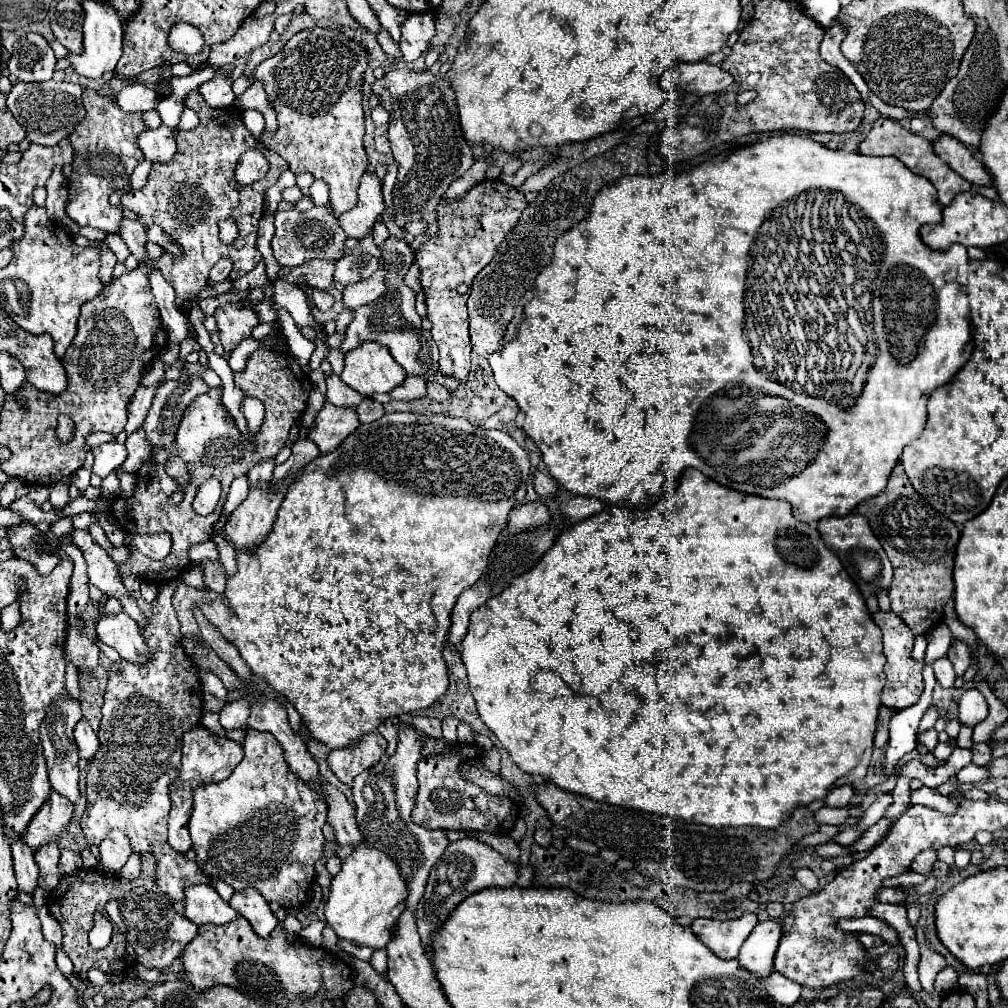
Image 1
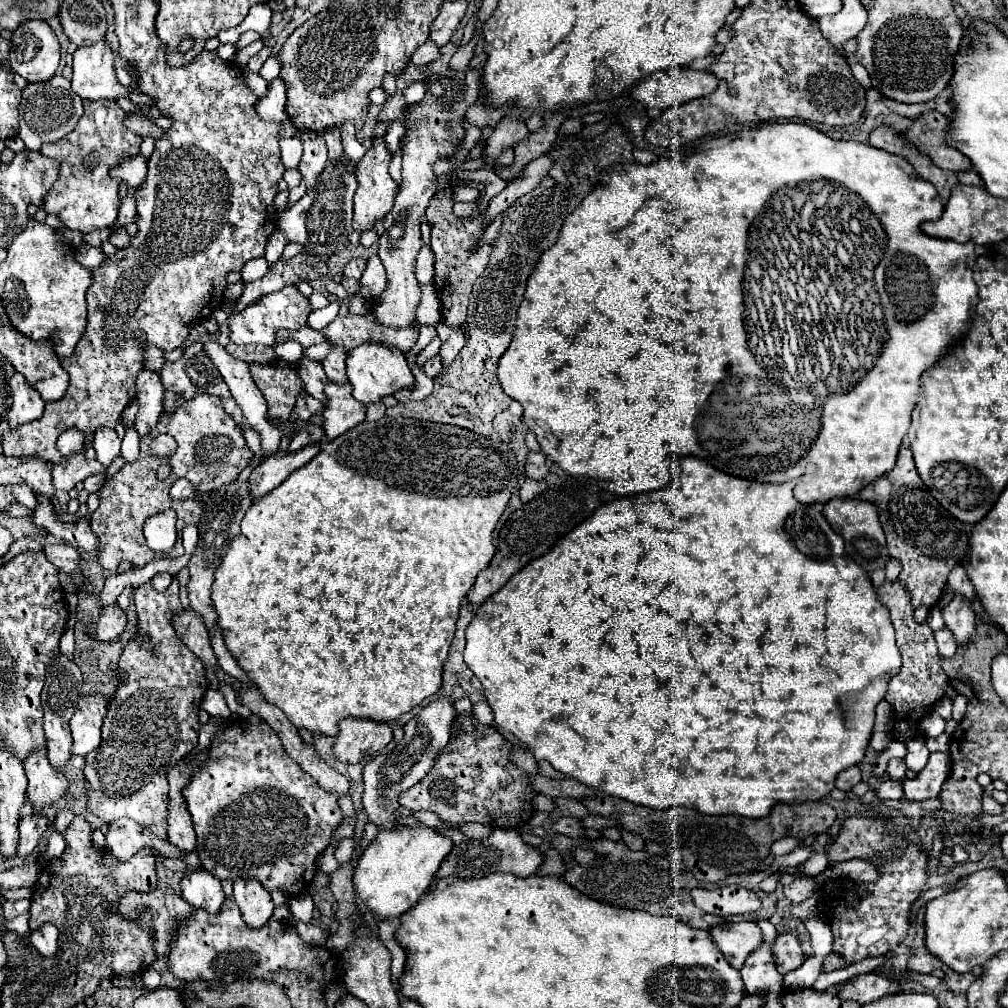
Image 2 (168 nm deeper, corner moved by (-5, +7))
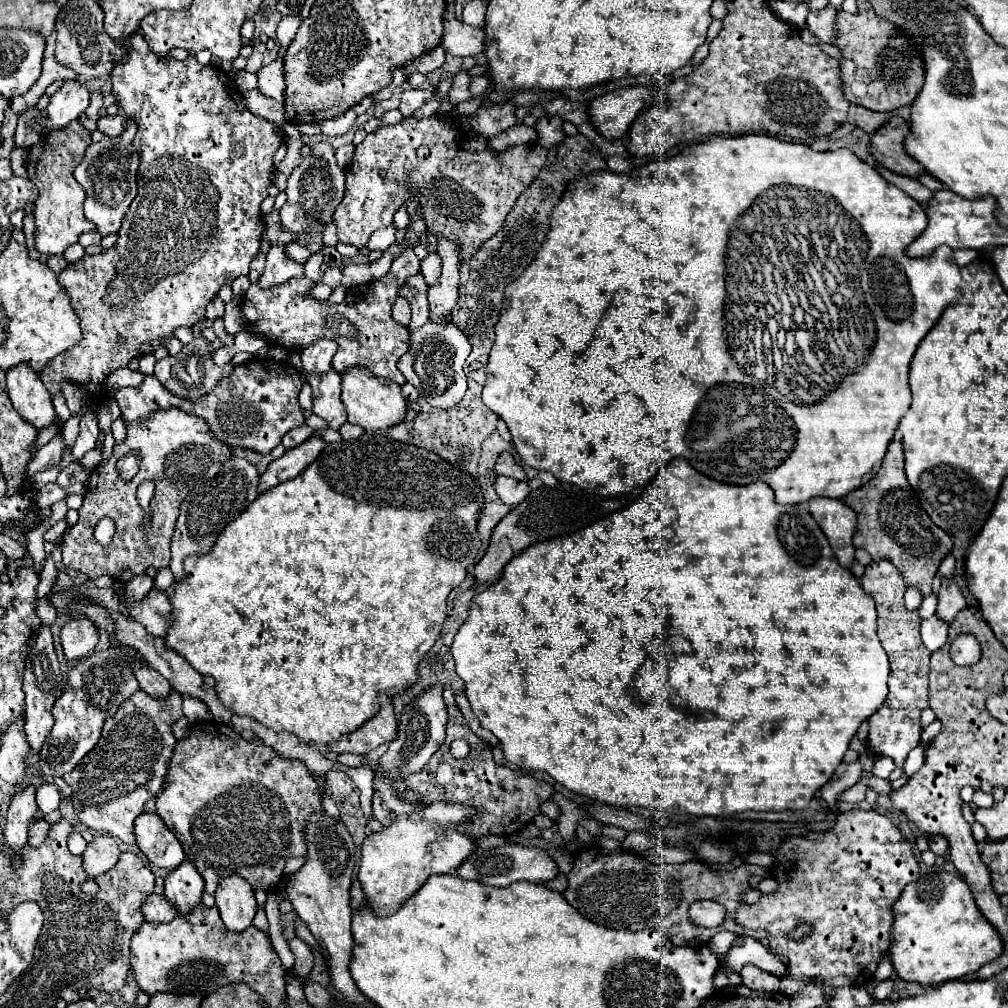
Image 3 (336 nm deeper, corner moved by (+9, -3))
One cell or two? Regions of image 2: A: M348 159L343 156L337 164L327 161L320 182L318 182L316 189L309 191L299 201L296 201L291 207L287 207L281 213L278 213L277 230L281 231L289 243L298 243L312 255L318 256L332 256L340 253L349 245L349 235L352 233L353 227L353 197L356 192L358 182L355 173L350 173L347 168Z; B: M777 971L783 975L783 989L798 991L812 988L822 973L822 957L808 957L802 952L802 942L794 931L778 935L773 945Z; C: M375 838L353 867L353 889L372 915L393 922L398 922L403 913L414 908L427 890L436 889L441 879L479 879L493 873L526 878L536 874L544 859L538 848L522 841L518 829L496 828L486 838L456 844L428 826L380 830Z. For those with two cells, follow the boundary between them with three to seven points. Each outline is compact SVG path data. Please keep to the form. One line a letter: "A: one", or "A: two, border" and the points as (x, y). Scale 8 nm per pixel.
A: one
B: two, border (807, 956), (801, 965), (793, 968), (783, 976)
C: two, border (453, 844), (442, 859), (428, 885), (429, 889)

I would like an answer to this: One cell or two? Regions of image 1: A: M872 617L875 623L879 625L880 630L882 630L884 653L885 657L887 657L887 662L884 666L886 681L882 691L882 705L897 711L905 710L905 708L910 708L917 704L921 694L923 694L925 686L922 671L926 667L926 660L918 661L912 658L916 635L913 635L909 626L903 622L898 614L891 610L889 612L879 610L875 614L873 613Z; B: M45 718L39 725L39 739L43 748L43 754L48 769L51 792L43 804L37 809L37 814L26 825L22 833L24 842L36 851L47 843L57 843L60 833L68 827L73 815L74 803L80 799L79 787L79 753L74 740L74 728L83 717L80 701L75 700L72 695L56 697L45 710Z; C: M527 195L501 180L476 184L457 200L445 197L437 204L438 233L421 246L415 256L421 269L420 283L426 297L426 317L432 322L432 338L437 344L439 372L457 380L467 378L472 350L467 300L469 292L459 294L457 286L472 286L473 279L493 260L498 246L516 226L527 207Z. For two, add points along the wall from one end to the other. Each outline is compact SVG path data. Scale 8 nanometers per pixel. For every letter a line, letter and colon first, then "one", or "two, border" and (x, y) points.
A: one
B: two, border (52, 789), (54, 788), (73, 803)
C: one

